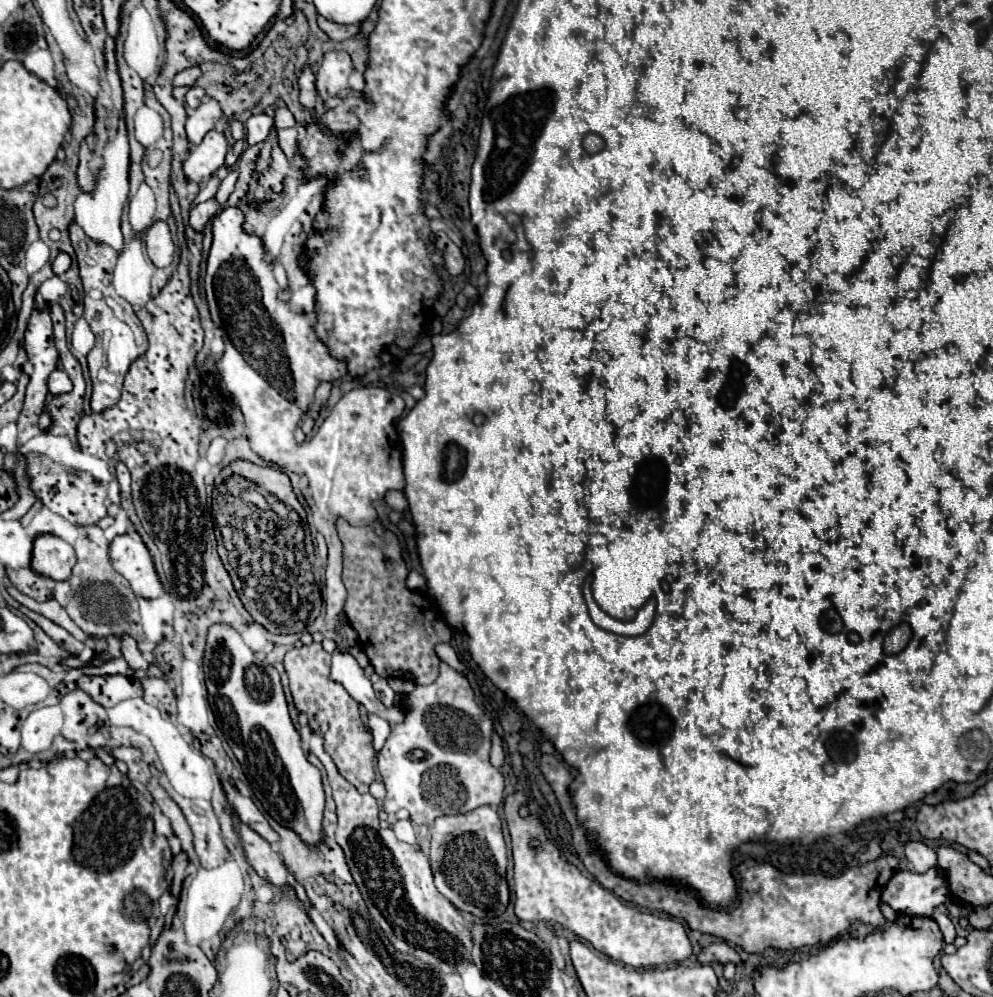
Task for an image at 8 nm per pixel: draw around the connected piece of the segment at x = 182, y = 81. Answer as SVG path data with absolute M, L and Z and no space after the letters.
M195 66L195 68L187 68L187 70L183 70L183 72L179 72L179 74L175 76L173 84L175 84L175 86L193 86L195 80L197 80L199 76L201 76L199 66Z

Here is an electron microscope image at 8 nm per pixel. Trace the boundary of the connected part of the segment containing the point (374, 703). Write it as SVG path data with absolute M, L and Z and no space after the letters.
M333 652L333 664L331 664L331 680L341 682L347 692L361 704L365 704L367 712L373 712L381 718L385 718L391 724L401 724L405 720L405 712L397 708L397 712L389 712L387 706L375 696L371 680L365 676L363 668L359 668L357 660L351 654Z

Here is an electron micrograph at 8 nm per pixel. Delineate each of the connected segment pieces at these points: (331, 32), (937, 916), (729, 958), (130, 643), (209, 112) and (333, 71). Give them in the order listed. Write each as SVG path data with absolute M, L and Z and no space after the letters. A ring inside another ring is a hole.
M319 16L317 22L319 22L319 28L321 28L321 30L329 36L329 40L333 40L333 42L341 42L341 40L353 38L353 36L357 36L359 30L361 30L361 22L357 22L357 24L337 24L337 22L331 22L331 20L323 18L323 16Z
M935 913L932 918L937 922L943 936L945 936L945 942L953 942L957 932L955 932L955 924L951 922L951 918L945 913Z
M717 940L717 942L701 948L701 952L697 954L697 960L701 964L711 964L711 962L721 962L721 964L733 962L733 964L737 964L739 962L739 954L727 942Z
M129 634L119 636L119 642L121 642L121 652L123 652L125 660L129 662L129 666L131 666L131 668L135 668L135 670L147 670L149 662L147 662L147 660L143 658L143 654L139 652L137 642L135 642Z
M205 96L201 100L201 106L187 118L185 130L187 130L189 142L199 144L203 136L215 128L215 122L219 122L219 118L221 118L219 104L215 104L215 100L211 100L209 96Z
M333 50L323 56L323 62L317 72L317 98L321 102L337 96L343 90L349 90L349 76L353 74L355 66L347 52Z

